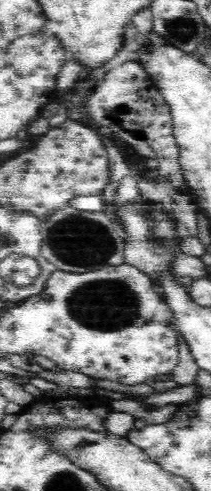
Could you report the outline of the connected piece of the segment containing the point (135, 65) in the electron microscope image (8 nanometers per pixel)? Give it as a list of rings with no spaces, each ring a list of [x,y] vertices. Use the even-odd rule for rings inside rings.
[[[135,56],[132,60],[113,67],[104,76],[103,83],[95,88],[87,100],[87,111],[99,127],[109,128],[117,138],[129,142],[139,154],[157,158],[161,162],[159,170],[169,174],[169,179],[180,186],[177,189],[179,192],[186,193],[181,189],[181,148],[175,139],[172,106],[164,99],[150,70]]]

